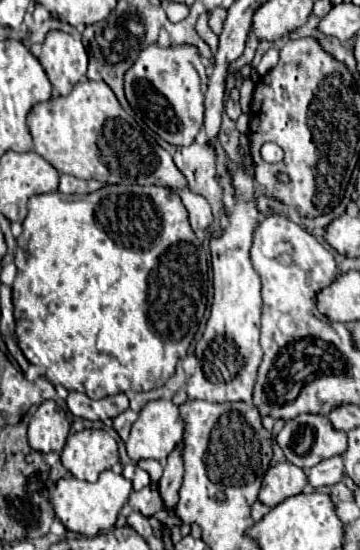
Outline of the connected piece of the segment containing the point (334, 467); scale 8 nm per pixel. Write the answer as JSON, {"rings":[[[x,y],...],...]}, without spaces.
{"rings":[[[340,456],[322,460],[320,464],[316,464],[310,474],[308,474],[308,482],[312,488],[322,488],[322,486],[332,486],[338,484],[344,476],[344,464]]]}

